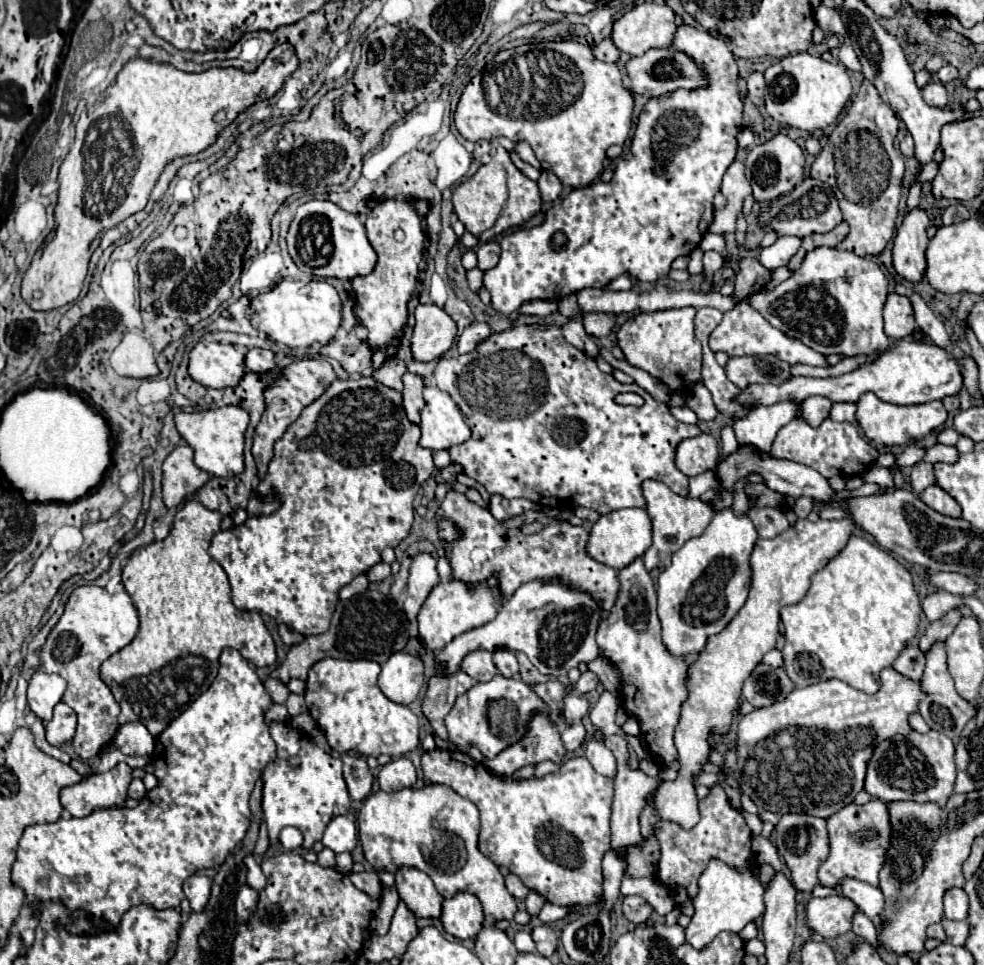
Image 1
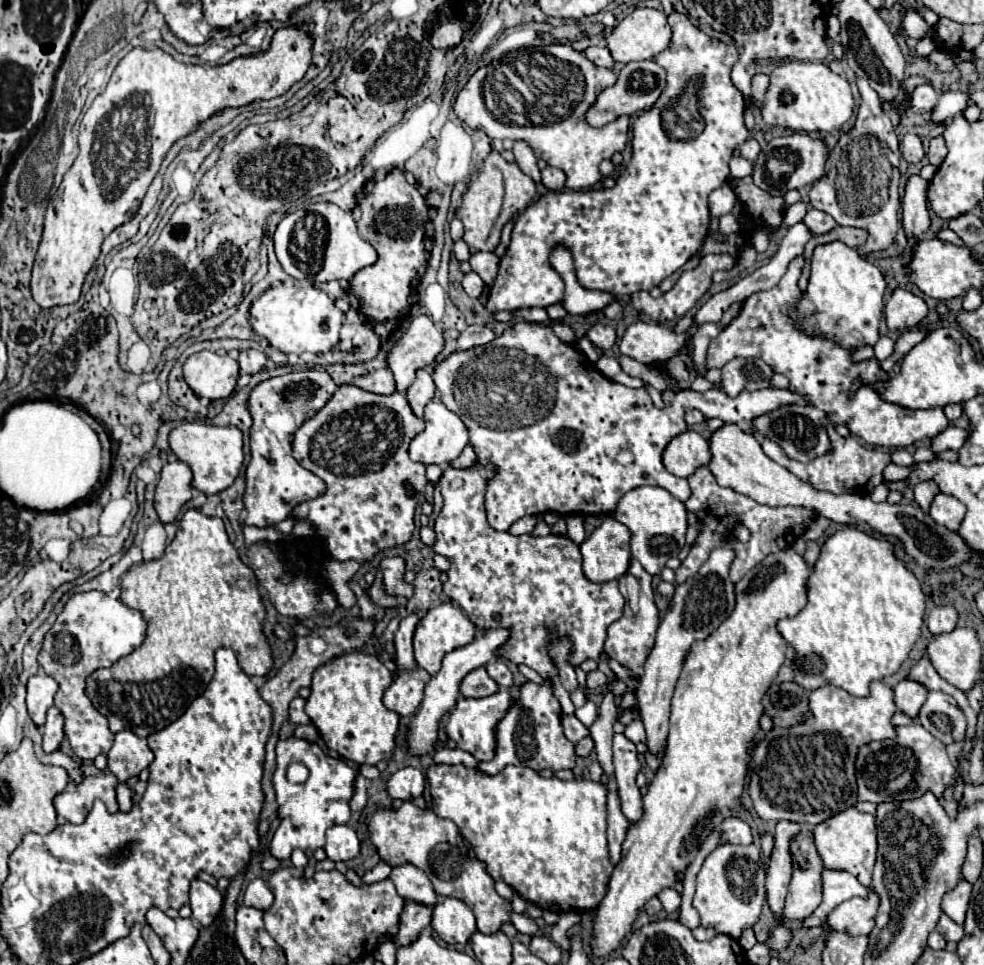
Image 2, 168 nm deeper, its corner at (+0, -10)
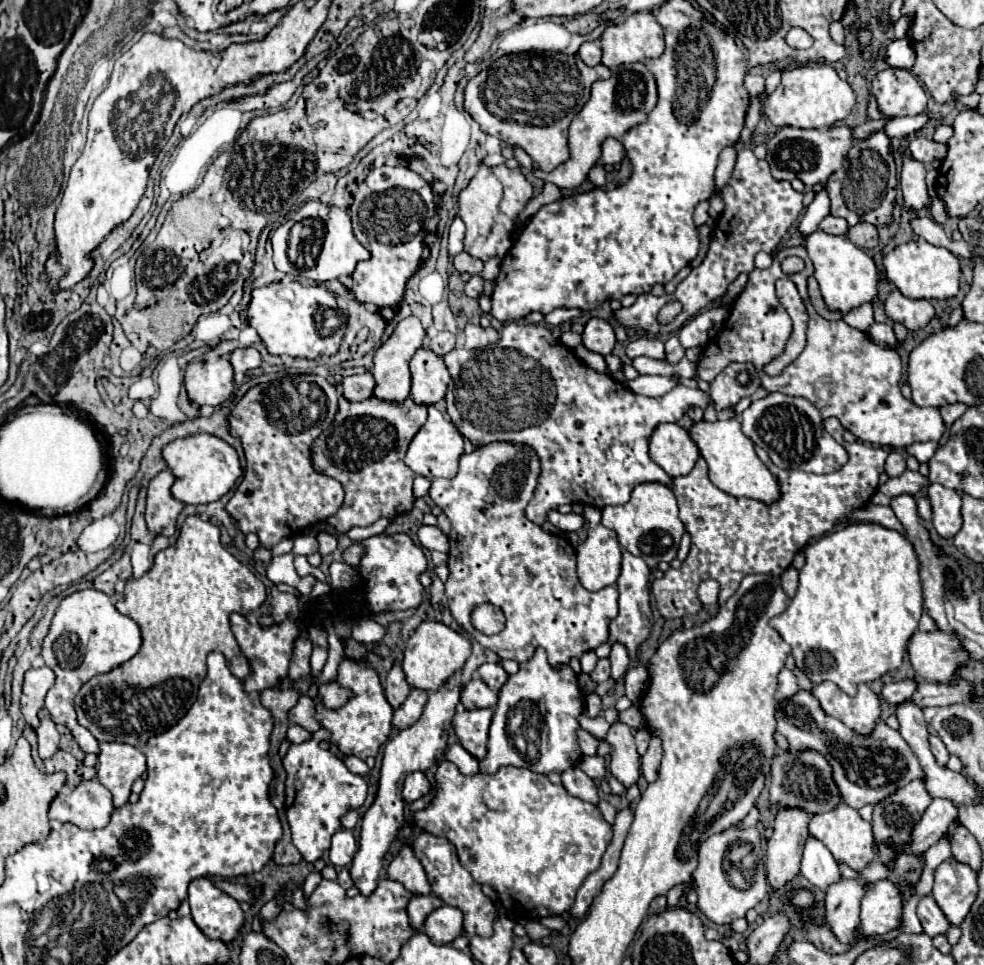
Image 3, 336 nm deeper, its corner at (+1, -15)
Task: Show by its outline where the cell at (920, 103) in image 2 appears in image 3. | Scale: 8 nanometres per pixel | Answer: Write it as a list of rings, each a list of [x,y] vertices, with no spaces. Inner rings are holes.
[[[887,68],[873,78],[873,96],[887,118],[917,116],[927,108],[927,94],[909,70]]]

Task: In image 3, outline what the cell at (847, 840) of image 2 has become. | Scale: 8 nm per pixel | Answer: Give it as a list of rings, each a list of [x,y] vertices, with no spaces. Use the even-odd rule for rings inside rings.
[[[845,802],[839,804],[839,808],[835,808],[835,812],[827,812],[823,816],[813,816],[809,822],[809,834],[813,838],[821,840],[839,864],[847,864],[857,872],[865,870],[871,864],[871,860],[875,858],[875,842],[873,842],[871,822],[865,822],[859,816],[859,812],[851,806],[847,806]]]

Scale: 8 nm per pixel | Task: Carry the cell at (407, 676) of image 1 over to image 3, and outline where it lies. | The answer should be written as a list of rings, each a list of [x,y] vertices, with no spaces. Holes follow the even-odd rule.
[[[413,688],[411,694],[407,696],[407,700],[393,712],[393,726],[397,730],[403,730],[411,724],[415,724],[415,720],[419,720],[421,712],[423,712],[423,706],[427,702],[427,690],[421,690],[421,688]]]

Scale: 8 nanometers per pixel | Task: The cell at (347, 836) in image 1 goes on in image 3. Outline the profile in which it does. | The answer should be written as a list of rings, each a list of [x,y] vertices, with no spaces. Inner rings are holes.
[[[343,828],[343,830],[333,834],[333,838],[331,838],[331,854],[329,854],[333,866],[337,866],[337,868],[349,866],[355,852],[357,852],[357,842],[355,842],[355,836],[353,836],[351,830]]]

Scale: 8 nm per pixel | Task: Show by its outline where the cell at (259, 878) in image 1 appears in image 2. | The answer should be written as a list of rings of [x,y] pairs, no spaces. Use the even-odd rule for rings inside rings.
[[[254,879],[248,883],[246,893],[244,893],[244,903],[248,907],[266,911],[274,903],[274,893],[268,889],[268,885],[262,879]]]

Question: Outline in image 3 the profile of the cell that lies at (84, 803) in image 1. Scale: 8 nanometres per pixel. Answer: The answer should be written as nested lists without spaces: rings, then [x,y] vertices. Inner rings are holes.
[[[93,778],[81,782],[71,794],[57,794],[57,798],[51,802],[49,818],[95,830],[109,824],[111,812],[111,792],[97,778]]]

